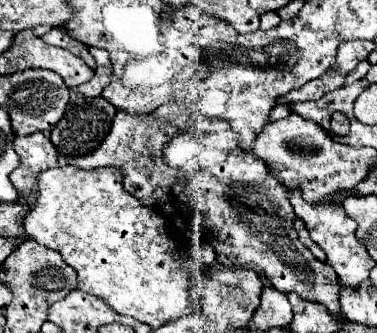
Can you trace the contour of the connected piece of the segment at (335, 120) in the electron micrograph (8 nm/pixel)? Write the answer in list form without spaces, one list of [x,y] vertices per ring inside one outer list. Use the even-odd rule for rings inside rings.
[[[331,116],[331,130],[337,136],[345,136],[349,132],[349,118],[345,118],[345,116]]]

